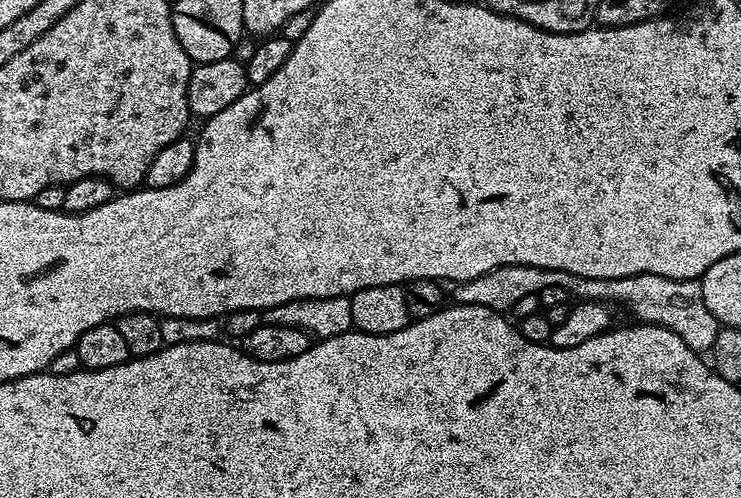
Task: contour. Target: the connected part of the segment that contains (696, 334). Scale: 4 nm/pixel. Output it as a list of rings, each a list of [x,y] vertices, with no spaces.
[[[507,264],[501,268],[490,270],[486,274],[482,274],[482,278],[470,278],[469,280],[461,280],[455,285],[456,288],[452,292],[452,300],[458,304],[466,306],[486,306],[490,310],[501,314],[511,313],[514,302],[518,302],[521,298],[527,298],[529,294],[539,296],[542,290],[546,290],[546,286],[562,286],[577,301],[598,300],[609,306],[617,306],[616,304],[625,304],[630,311],[633,312],[635,319],[641,324],[653,324],[654,326],[662,326],[666,330],[670,330],[674,334],[678,334],[678,338],[682,338],[682,342],[686,342],[686,346],[690,346],[690,350],[701,354],[708,354],[714,346],[714,338],[718,337],[718,332],[722,327],[720,321],[714,318],[714,314],[710,314],[710,310],[706,307],[706,298],[702,298],[702,286],[699,280],[675,280],[674,278],[662,278],[658,274],[638,274],[637,276],[627,276],[626,278],[614,278],[613,280],[599,280],[598,278],[582,278],[575,276],[569,272],[559,272],[558,270],[550,270],[549,268],[539,268],[538,266],[522,266],[521,264]]]

